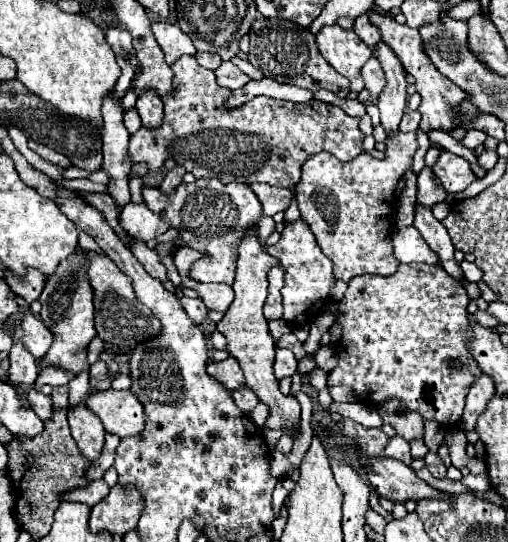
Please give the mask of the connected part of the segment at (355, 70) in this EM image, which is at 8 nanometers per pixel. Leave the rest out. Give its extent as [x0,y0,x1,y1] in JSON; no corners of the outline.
[315,24,371,92]

